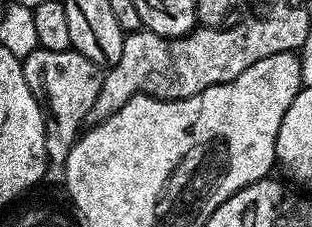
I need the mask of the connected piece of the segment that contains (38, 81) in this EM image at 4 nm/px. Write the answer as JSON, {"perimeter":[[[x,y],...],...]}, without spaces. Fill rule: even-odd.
{"perimeter":[[[38,47],[31,52],[22,62],[21,68],[27,77],[27,85],[39,105],[39,109],[45,118],[45,144],[47,145],[47,157],[50,164],[63,165],[75,145],[77,136],[82,134],[83,126],[91,113],[91,105],[95,105],[95,97],[99,97],[99,89],[103,78],[102,68],[95,61],[83,57],[83,53],[72,49],[56,51],[55,49],[43,49]]]}

